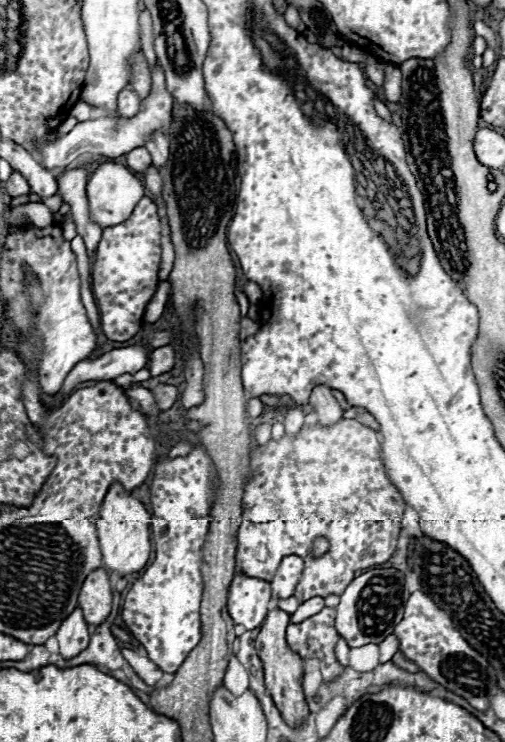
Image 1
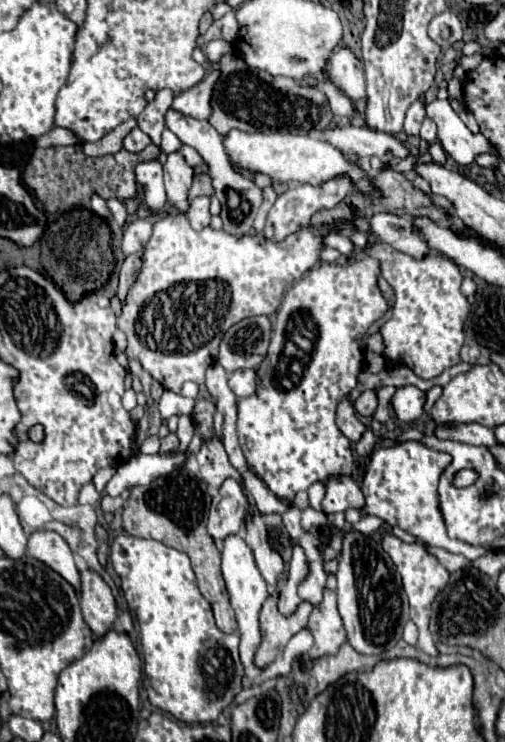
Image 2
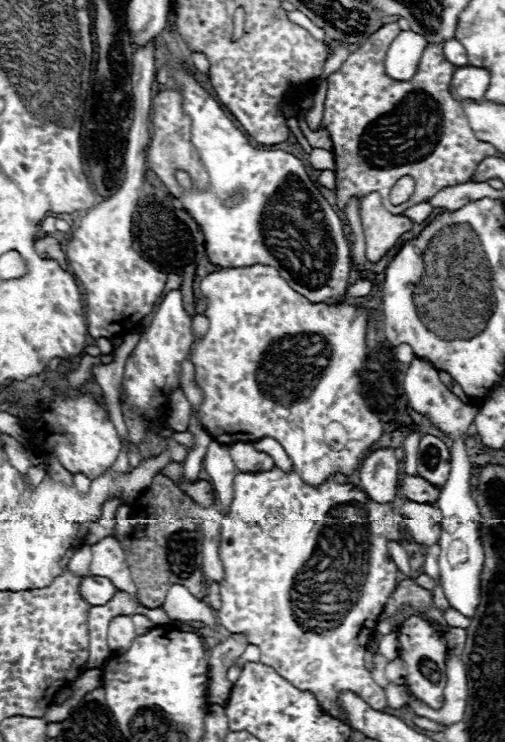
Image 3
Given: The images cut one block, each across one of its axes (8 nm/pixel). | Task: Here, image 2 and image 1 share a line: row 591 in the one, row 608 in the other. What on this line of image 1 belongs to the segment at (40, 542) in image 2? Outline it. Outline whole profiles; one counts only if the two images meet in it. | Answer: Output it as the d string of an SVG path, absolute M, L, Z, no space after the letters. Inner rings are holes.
M76 608L62 624L60 630L56 632L58 644L60 644L60 654L64 658L72 658L76 654L80 654L80 650L84 650L88 646L90 634L88 634L88 624L82 618L82 610Z

